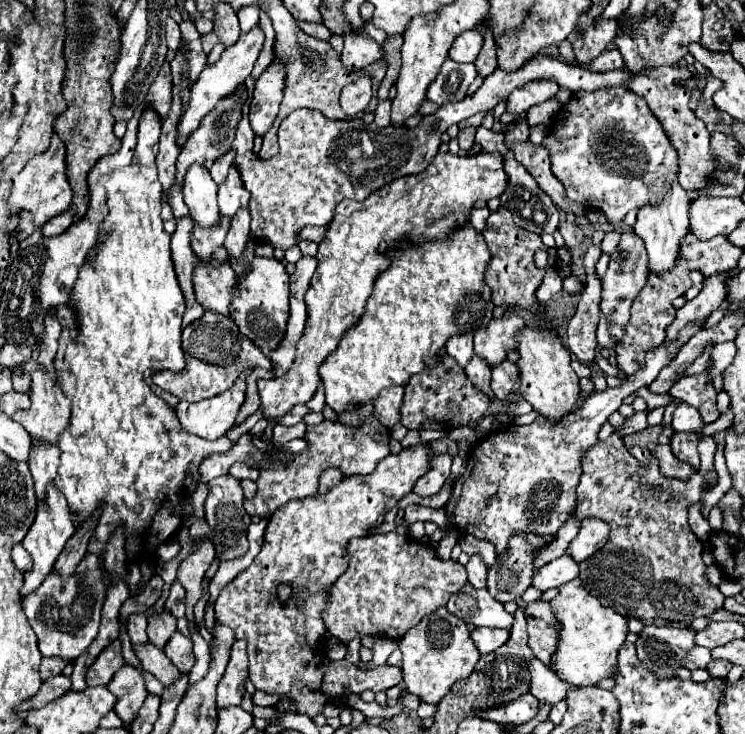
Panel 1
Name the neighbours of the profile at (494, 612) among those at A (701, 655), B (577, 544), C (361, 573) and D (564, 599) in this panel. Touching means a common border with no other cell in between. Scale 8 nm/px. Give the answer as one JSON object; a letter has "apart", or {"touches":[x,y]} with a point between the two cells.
{"A":"apart","B":"apart","C":{"touches":[455,592]},"D":"apart"}

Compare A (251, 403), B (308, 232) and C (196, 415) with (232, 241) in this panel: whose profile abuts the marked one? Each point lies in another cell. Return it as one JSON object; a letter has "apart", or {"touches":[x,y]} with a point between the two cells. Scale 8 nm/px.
{"A":"apart","B":"apart","C":"apart"}

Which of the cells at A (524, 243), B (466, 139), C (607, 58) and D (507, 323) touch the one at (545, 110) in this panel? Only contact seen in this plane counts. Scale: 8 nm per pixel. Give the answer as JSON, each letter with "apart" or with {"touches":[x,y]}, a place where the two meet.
{"A":"apart","B":"apart","C":"apart","D":"apart"}

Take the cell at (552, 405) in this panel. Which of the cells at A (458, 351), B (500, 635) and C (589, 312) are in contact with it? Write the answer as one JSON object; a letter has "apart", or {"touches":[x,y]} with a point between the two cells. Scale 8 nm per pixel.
{"A":"apart","B":"apart","C":{"touches":[567,348]}}

